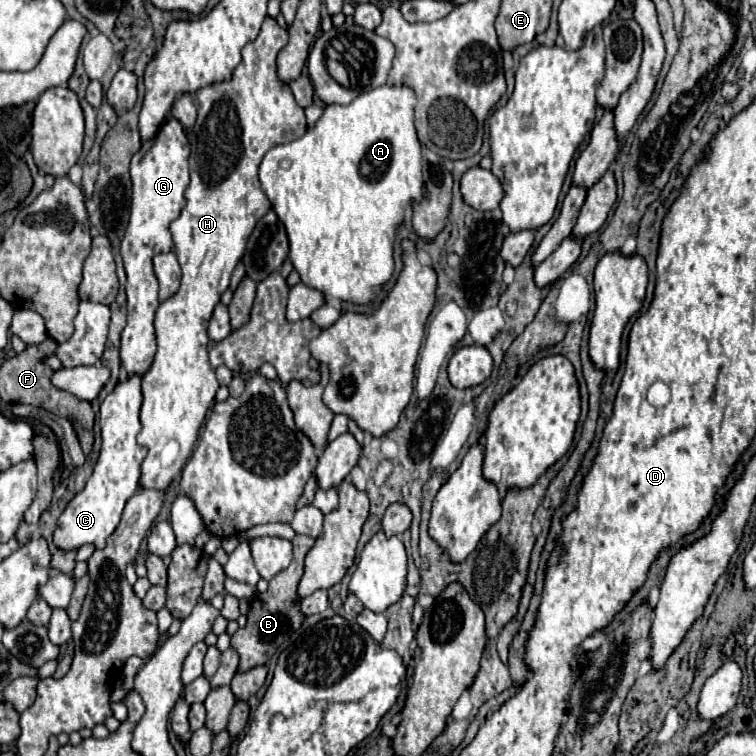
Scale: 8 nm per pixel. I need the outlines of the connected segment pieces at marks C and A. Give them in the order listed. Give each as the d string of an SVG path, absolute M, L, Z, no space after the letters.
M134 375L116 385L116 389L102 401L100 407L100 427L102 427L102 449L94 465L94 473L86 481L86 487L66 505L64 513L58 517L54 531L54 545L62 551L74 551L82 545L94 545L104 549L108 535L118 527L120 515L126 501L138 491L140 463L144 459L144 447L136 443L140 433L140 377Z
M390 85L376 87L364 95L358 95L350 105L326 105L322 117L316 121L316 125L310 127L300 139L294 139L292 143L286 143L286 145L272 147L262 159L260 183L272 203L272 209L276 211L278 219L286 227L288 241L290 241L288 257L290 257L294 269L298 271L300 281L306 287L318 289L324 295L326 303L332 299L338 299L338 301L348 301L348 303L356 303L356 305L368 305L374 301L374 297L382 291L384 283L388 283L394 273L394 239L396 239L398 227L406 219L406 209L414 201L422 201L423 196L422 146L418 143L416 129L414 129L414 105L416 105L416 95L410 87L390 87Z

